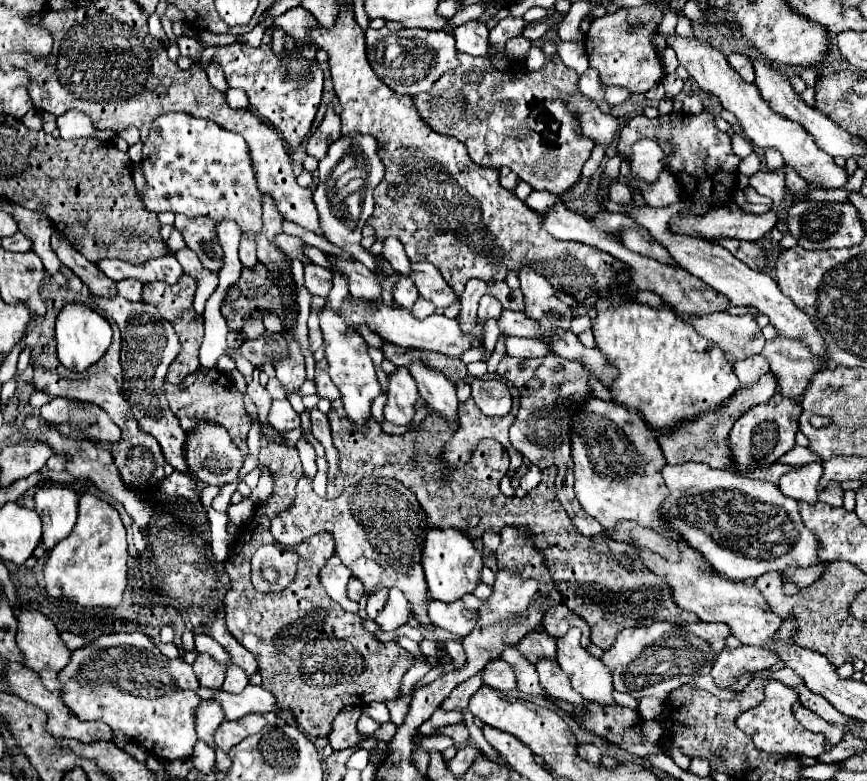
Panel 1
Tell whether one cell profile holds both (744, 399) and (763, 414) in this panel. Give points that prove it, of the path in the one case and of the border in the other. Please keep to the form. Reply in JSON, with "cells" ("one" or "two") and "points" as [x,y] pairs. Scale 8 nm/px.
{"cells":"two","points":[[729,438],[729,432],[743,414],[746,414],[750,409],[759,404],[768,402],[774,395],[778,395]]}

